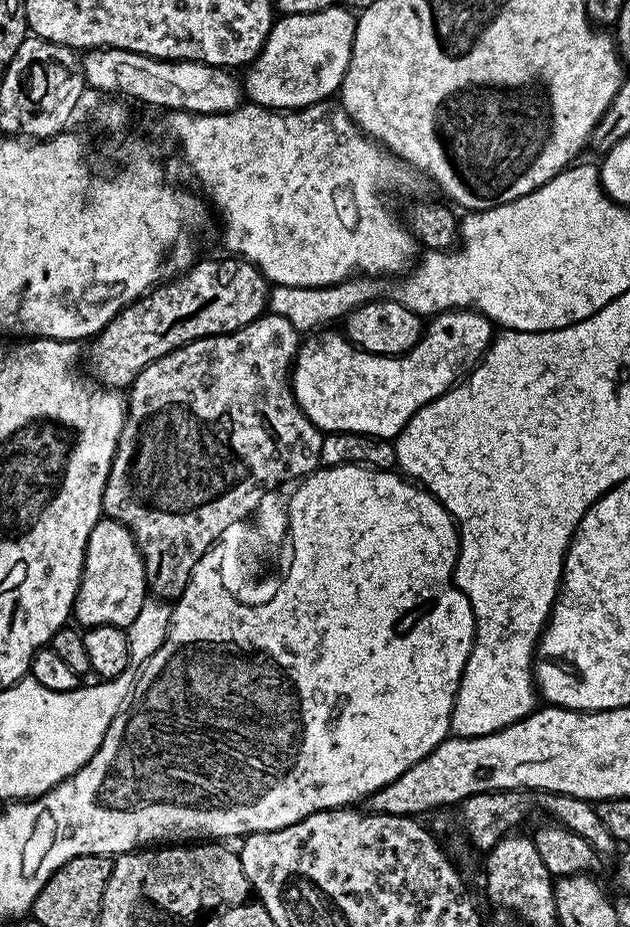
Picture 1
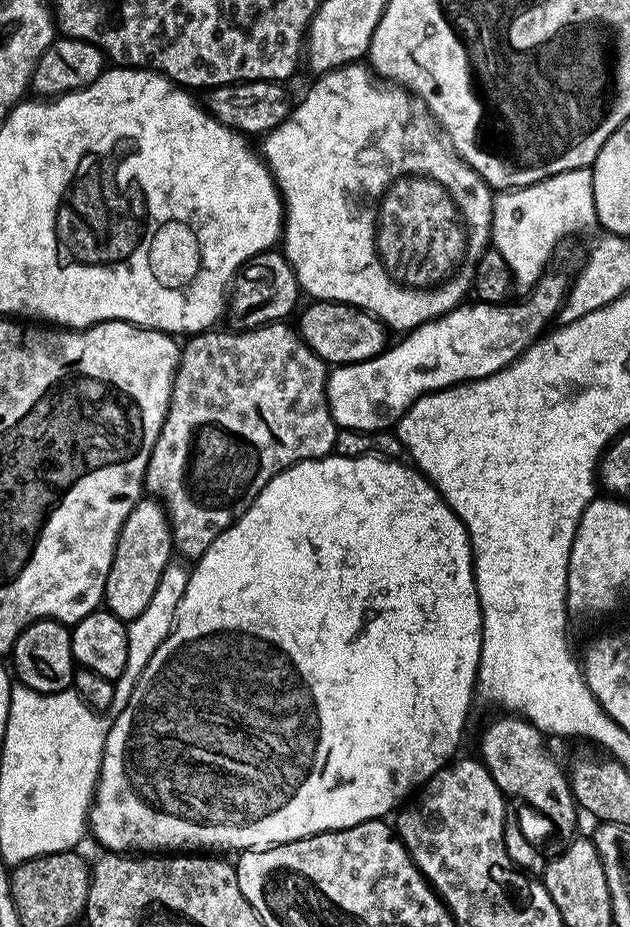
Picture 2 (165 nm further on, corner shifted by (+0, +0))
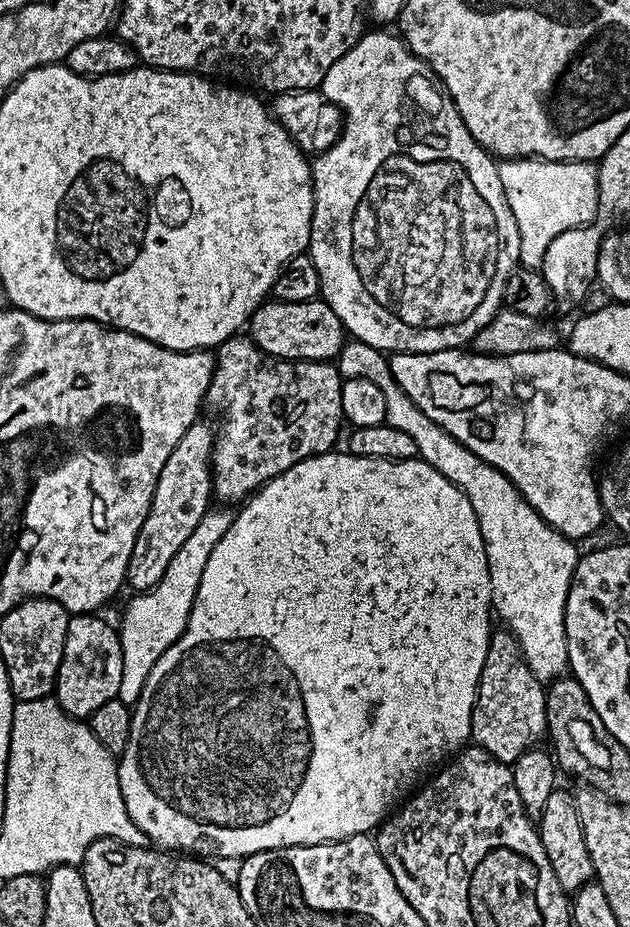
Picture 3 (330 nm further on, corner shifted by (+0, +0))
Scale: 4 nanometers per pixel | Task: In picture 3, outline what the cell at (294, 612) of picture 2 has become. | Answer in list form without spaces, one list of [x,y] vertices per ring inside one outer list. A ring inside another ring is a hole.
[[[347,450],[322,452],[319,456],[308,456],[304,460],[299,460],[294,466],[290,466],[282,474],[269,480],[241,508],[244,509],[235,513],[230,530],[222,534],[222,542],[218,542],[218,546],[214,546],[213,552],[210,553],[206,570],[202,570],[202,582],[198,586],[198,594],[194,598],[194,606],[186,630],[178,638],[178,642],[174,642],[174,646],[170,646],[170,650],[166,650],[166,654],[162,654],[162,658],[154,662],[154,670],[150,670],[146,678],[146,686],[142,686],[142,694],[136,699],[132,708],[130,738],[126,742],[124,751],[119,753],[116,765],[122,798],[126,802],[126,814],[130,814],[134,826],[138,826],[138,830],[145,832],[149,841],[161,849],[179,850],[181,853],[195,854],[200,858],[216,858],[212,856],[247,858],[253,856],[255,852],[265,852],[267,848],[292,848],[295,844],[322,844],[333,840],[344,840],[348,836],[371,833],[393,807],[392,800],[403,801],[404,792],[411,793],[433,769],[443,765],[449,757],[459,753],[469,743],[472,734],[472,707],[476,704],[478,678],[486,662],[488,637],[494,631],[492,579],[488,569],[486,546],[482,538],[482,530],[478,526],[478,518],[474,514],[474,506],[470,506],[466,494],[462,494],[457,484],[449,482],[425,460],[362,458],[353,456]]]

